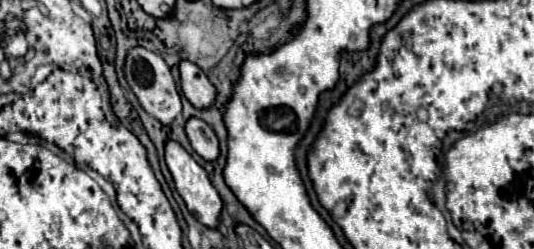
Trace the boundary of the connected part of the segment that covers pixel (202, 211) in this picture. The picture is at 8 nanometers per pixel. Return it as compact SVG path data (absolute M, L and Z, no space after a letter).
M175 140L165 142L165 164L173 176L175 190L187 204L189 212L201 224L209 228L217 228L223 204L207 172Z

